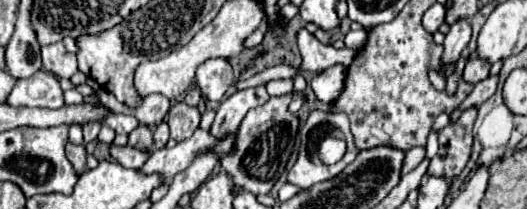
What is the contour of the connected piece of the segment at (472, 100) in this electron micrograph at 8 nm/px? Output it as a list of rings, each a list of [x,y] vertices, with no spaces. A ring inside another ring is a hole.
[[[490,75],[490,77],[486,77],[484,81],[480,81],[480,83],[476,83],[476,87],[474,87],[474,91],[460,103],[460,107],[452,113],[452,121],[456,121],[458,117],[460,117],[460,113],[464,111],[464,109],[468,109],[468,107],[480,107],[486,99],[490,99],[492,95],[494,95],[494,91],[496,91],[496,85],[498,85],[498,75]]]

